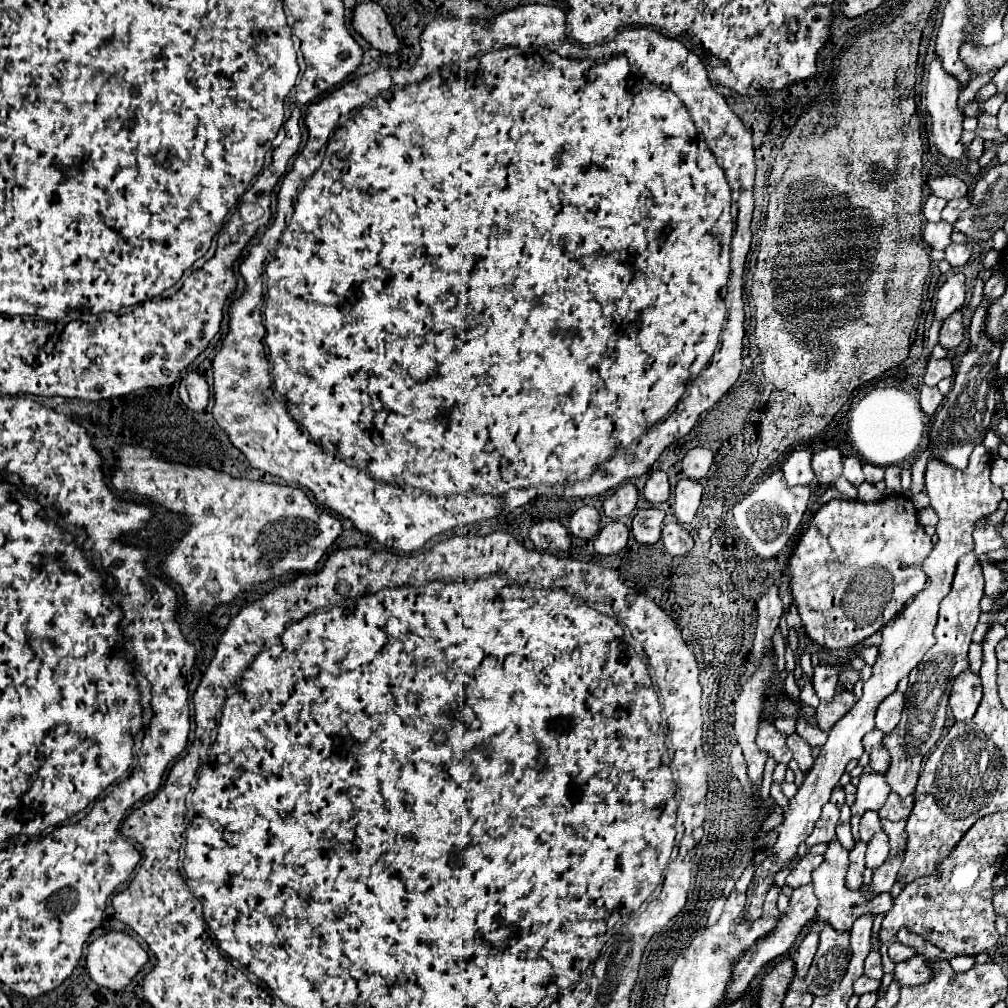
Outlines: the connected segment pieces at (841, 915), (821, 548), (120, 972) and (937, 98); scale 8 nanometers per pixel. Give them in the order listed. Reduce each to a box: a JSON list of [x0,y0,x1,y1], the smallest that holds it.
[[812,838,894,932],[788,494,932,650],[86,932,146,992],[926,58,964,160]]

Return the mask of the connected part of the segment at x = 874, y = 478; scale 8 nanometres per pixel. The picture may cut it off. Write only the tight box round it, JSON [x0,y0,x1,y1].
[862,462,884,484]

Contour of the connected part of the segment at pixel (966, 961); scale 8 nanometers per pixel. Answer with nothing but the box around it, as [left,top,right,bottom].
[950,956,974,972]

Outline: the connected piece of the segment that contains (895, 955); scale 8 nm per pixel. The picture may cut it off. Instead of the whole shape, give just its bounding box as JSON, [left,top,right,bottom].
[888,942,916,962]

